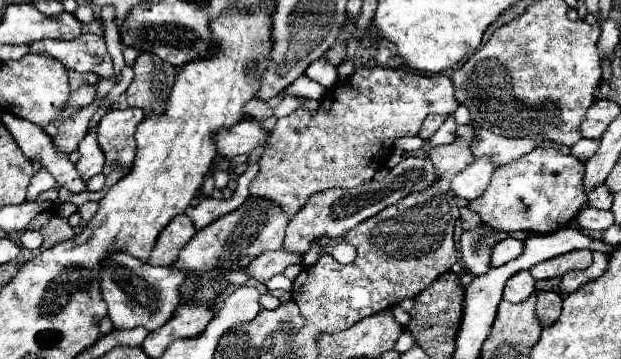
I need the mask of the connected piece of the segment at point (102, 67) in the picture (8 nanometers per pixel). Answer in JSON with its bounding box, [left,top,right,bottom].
[31,33,115,79]

